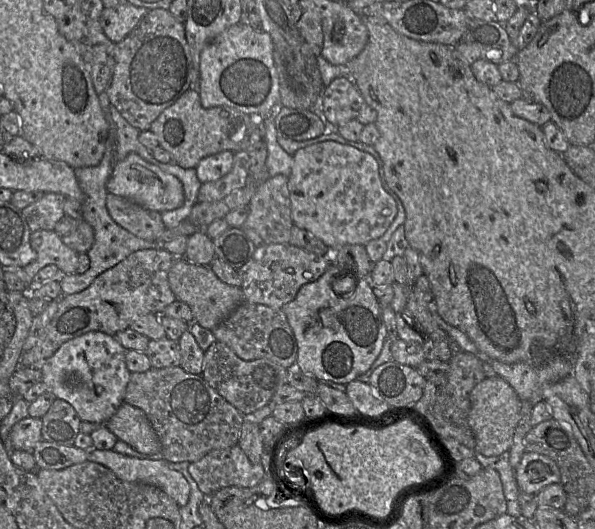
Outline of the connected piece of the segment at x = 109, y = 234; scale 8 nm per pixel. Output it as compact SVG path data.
M110 124L106 150L101 162L96 166L75 168L75 175L84 193L82 205L83 217L94 229L94 243L86 253L90 259L90 267L83 274L67 274L59 277L63 295L79 293L88 288L92 282L104 271L114 267L130 254L141 249L163 248L164 242L147 241L139 238L117 224L110 216L106 207L106 196L109 193L106 184L113 171L113 146L116 148L116 125Z

